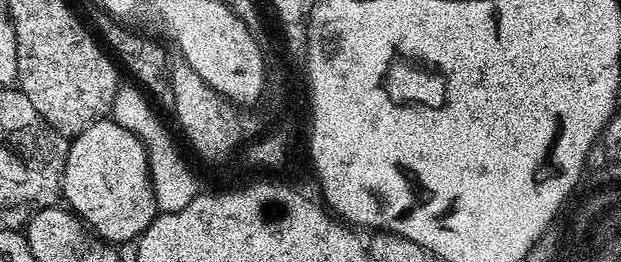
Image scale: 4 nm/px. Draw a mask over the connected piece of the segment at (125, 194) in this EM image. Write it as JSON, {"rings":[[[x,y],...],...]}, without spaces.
{"rings":[[[100,120],[92,126],[86,126],[74,137],[68,148],[62,197],[65,202],[67,200],[66,205],[104,242],[134,243],[139,235],[146,232],[157,213],[155,193],[151,187],[151,170],[147,166],[147,150],[143,141],[132,130],[126,130],[114,120]]]}

